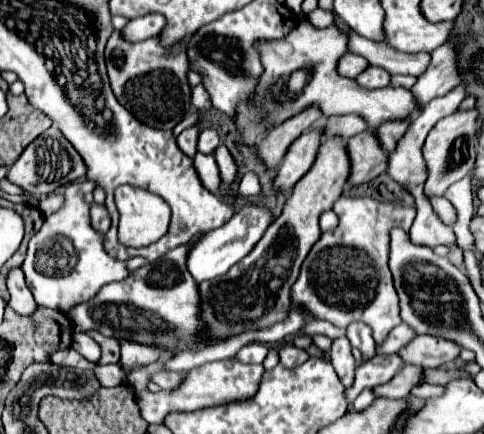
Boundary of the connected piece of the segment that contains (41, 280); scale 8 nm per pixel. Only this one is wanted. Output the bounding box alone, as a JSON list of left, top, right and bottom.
[22,179,130,313]

